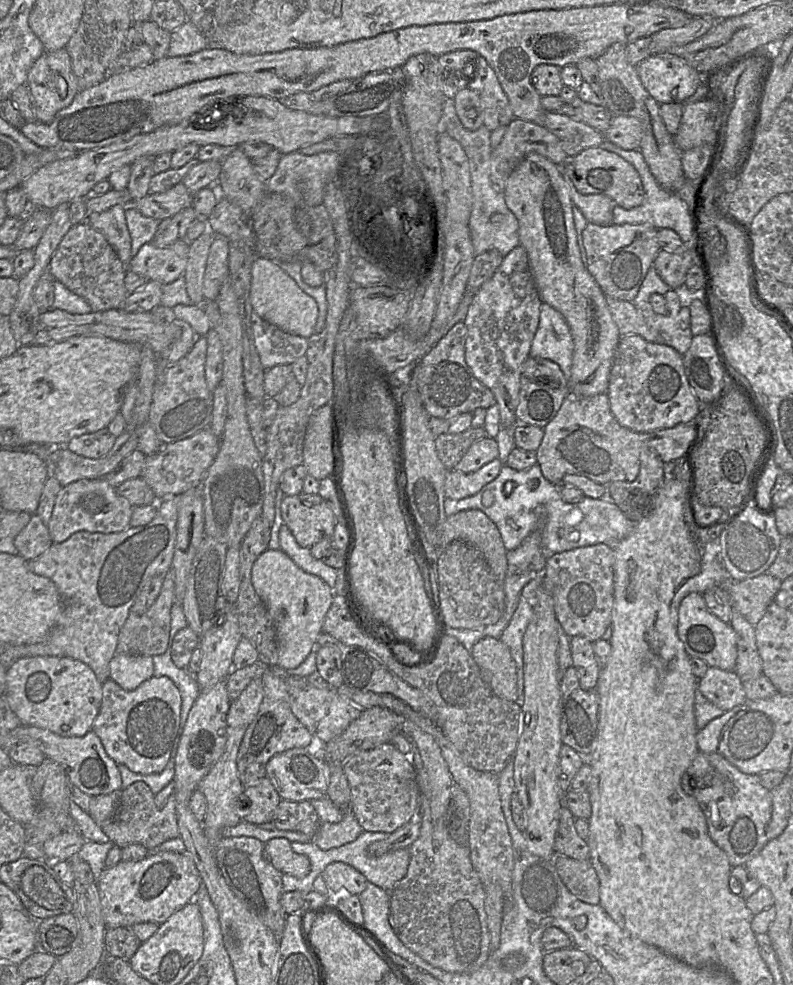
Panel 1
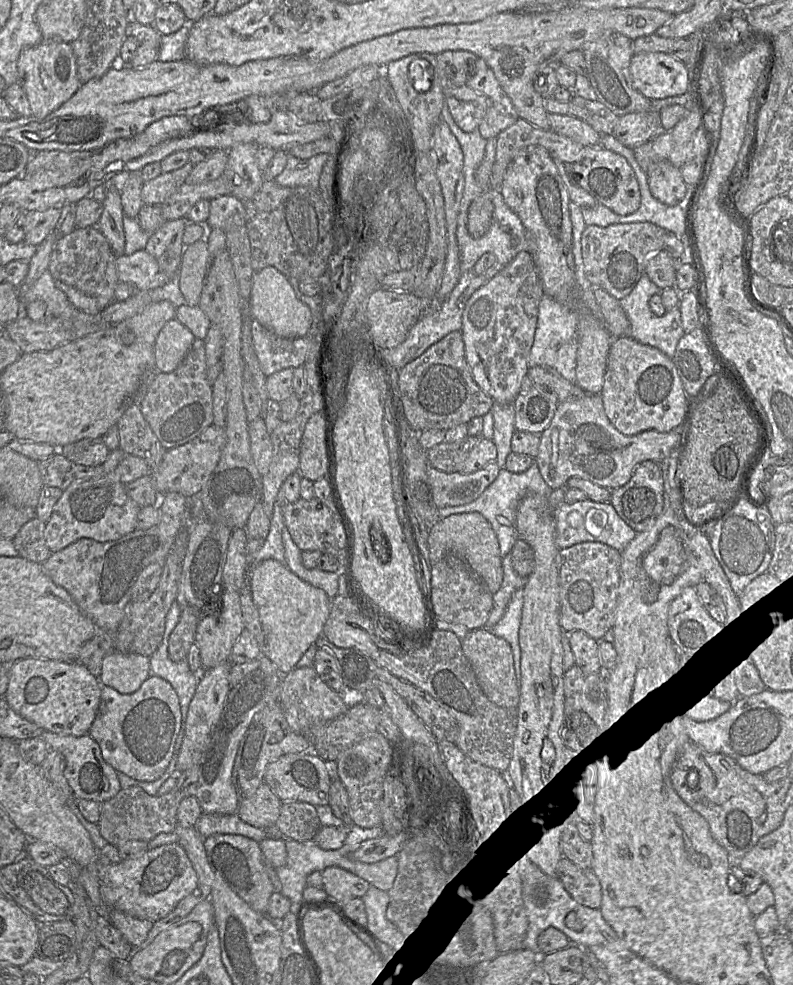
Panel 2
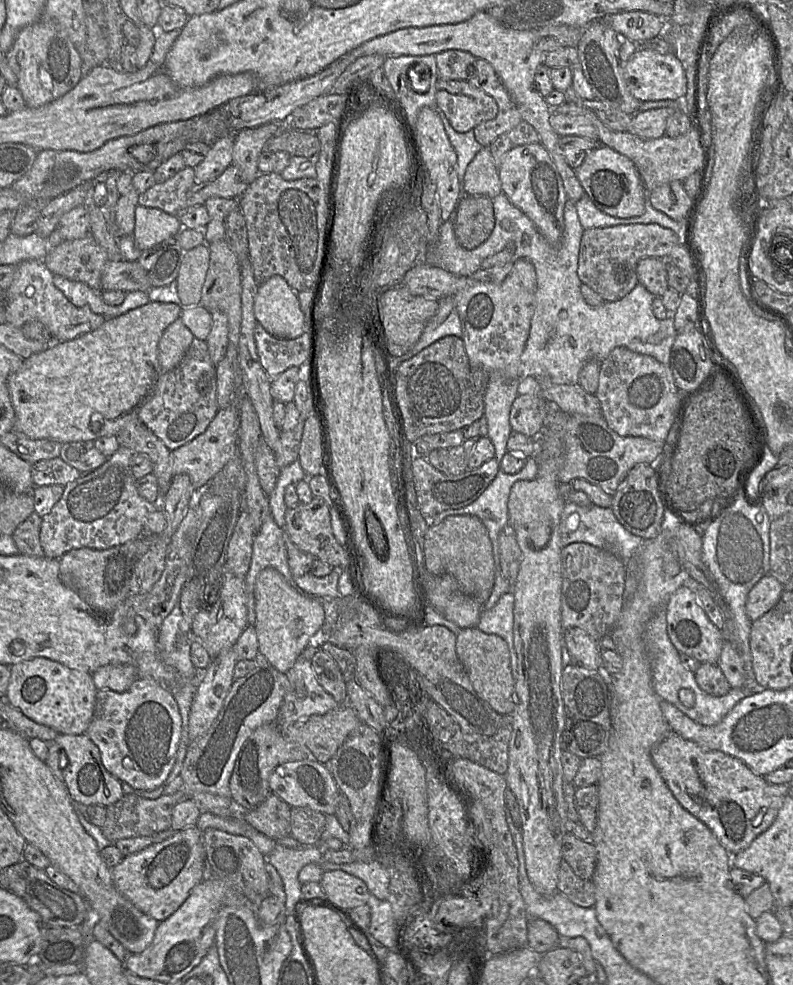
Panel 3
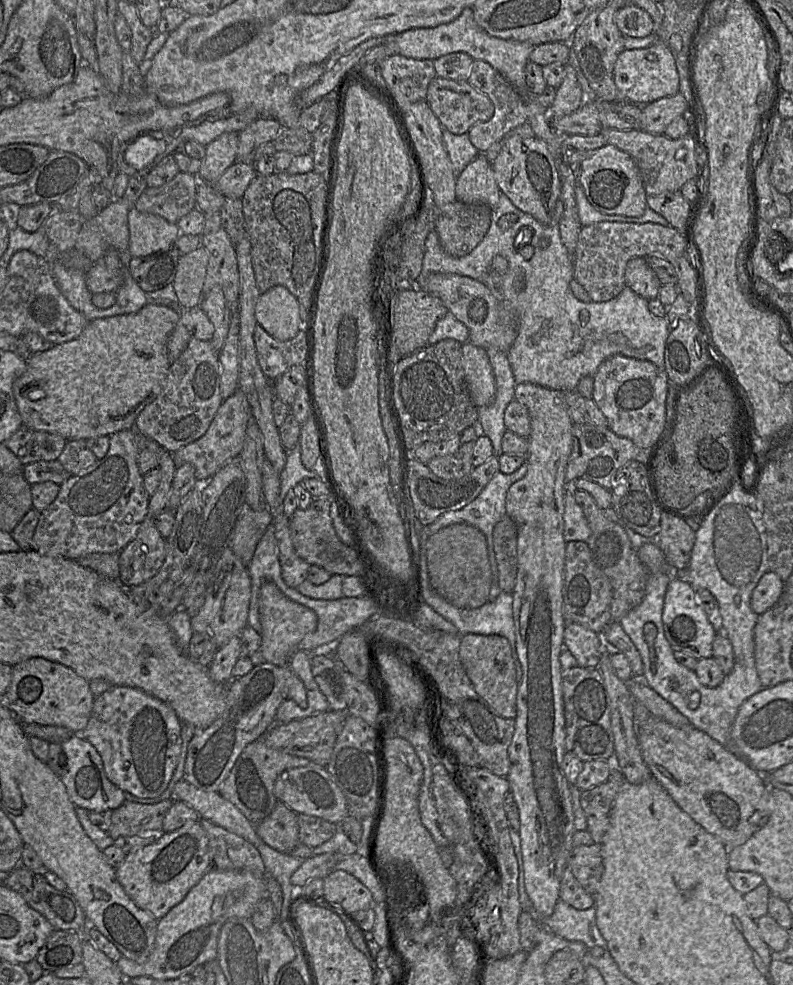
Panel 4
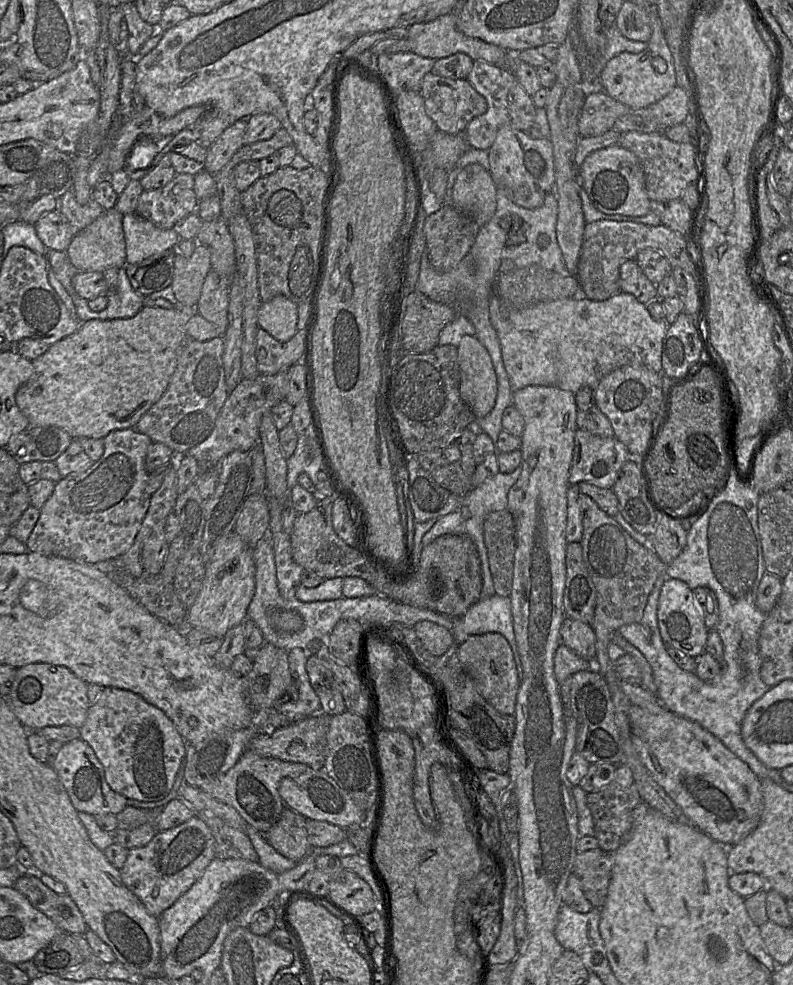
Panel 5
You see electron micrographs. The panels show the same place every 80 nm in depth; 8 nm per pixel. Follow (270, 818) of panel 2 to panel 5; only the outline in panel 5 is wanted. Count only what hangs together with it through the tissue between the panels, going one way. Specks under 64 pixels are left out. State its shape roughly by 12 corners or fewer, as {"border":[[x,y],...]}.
{"border":[[288,806],[264,836],[295,862],[311,848],[306,818]]}

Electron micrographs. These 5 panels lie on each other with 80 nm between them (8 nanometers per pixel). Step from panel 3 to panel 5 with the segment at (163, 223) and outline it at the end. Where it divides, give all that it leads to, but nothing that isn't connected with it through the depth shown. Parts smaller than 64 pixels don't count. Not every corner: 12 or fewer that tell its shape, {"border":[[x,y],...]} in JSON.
{"border":[[137,213],[124,215],[126,264],[177,246],[173,228]]}

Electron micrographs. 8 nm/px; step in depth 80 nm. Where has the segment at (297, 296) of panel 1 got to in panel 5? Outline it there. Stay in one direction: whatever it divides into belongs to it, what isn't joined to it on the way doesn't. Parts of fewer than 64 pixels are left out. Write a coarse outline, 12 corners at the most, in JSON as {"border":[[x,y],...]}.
{"border":[[283,295],[261,302],[258,327],[278,341],[297,331],[297,306]]}

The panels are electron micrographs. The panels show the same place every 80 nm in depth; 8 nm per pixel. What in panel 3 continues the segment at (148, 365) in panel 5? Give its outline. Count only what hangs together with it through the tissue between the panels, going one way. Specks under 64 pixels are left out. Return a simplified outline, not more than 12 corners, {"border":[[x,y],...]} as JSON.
{"border":[[148,302],[53,342],[8,379],[13,430],[117,436],[180,317]]}

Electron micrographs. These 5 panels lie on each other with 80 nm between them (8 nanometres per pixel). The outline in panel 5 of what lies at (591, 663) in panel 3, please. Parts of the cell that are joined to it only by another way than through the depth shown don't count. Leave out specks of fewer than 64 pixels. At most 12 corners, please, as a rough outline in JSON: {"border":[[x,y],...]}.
{"border":[[565,618],[561,643],[579,657],[594,661],[592,627]]}

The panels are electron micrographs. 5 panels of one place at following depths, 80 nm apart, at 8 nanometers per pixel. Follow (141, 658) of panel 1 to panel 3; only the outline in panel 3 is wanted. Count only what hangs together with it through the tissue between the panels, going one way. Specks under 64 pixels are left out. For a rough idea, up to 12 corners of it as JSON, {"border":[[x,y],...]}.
{"border":[[105,665],[92,674],[98,691],[127,691],[133,665]]}

